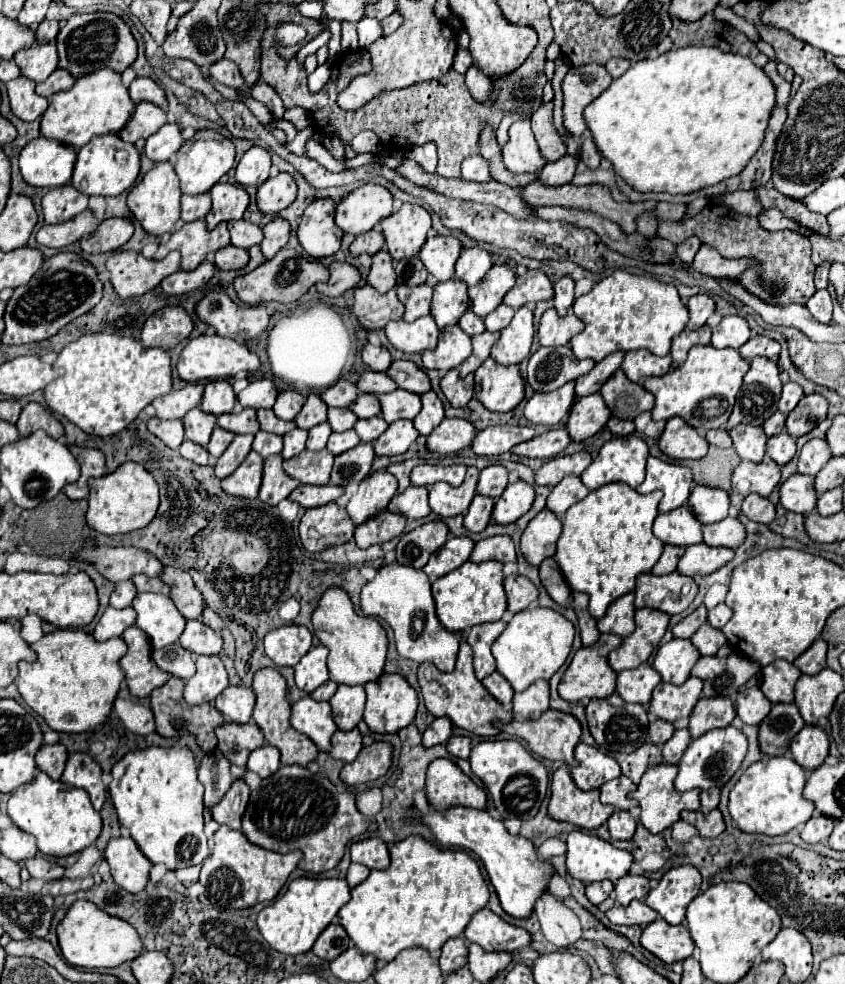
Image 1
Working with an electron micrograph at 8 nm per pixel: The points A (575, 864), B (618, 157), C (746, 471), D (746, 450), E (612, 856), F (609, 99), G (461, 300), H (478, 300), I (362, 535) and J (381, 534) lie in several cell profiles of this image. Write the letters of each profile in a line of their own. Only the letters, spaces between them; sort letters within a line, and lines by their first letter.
A E
B F
C
D
G
H
I J

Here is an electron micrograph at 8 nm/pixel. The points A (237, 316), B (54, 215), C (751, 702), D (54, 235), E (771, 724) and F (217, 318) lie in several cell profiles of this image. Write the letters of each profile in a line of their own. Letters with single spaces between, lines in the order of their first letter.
A F
B
C
D
E

